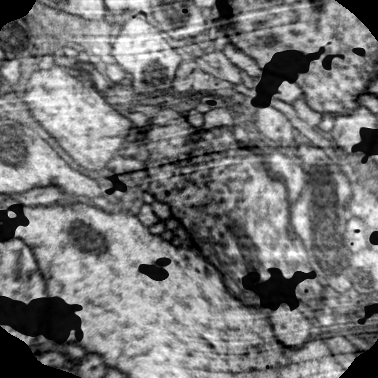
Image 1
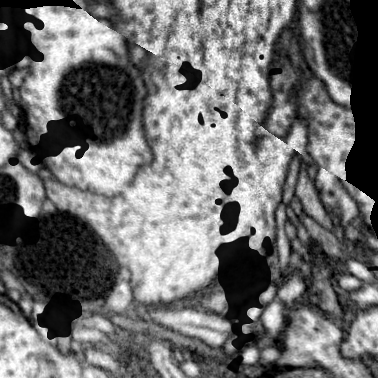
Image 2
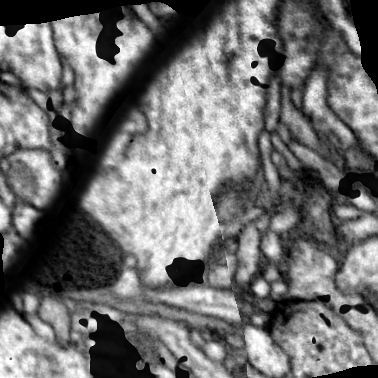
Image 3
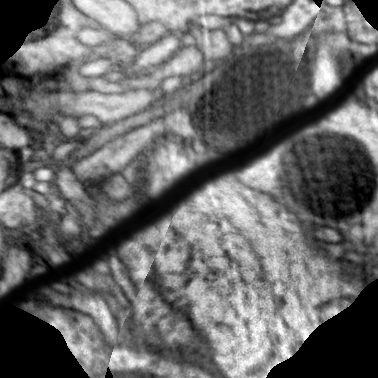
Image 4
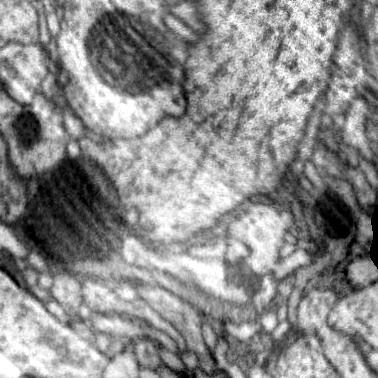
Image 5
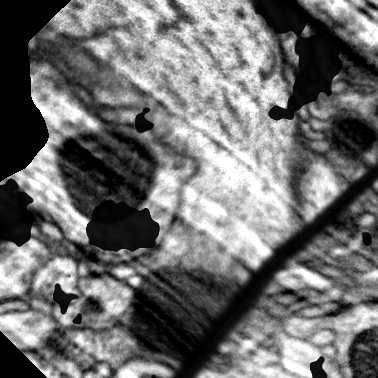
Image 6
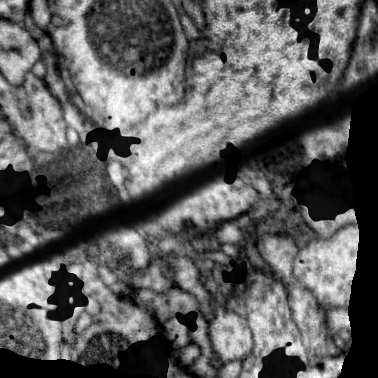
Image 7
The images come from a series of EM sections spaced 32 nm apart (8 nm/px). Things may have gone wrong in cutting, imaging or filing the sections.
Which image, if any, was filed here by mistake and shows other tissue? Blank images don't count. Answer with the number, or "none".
1

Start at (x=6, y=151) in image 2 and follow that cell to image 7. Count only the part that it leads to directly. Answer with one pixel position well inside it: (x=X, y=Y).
(x=12, y=49)

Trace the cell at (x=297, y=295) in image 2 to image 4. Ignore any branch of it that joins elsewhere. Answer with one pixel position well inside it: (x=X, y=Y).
(x=67, y=228)

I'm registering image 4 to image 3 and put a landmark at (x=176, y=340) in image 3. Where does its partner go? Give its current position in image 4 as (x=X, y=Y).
(x=105, y=105)

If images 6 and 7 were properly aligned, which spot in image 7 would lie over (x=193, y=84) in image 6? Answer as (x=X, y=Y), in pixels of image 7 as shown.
(x=239, y=52)

